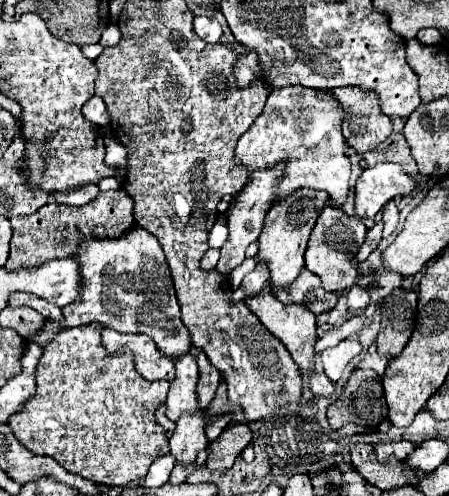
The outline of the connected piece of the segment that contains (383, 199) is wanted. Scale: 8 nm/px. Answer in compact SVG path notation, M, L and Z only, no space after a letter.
M386 162L366 168L356 182L356 216L374 218L392 198L408 196L414 188L416 180L400 164Z

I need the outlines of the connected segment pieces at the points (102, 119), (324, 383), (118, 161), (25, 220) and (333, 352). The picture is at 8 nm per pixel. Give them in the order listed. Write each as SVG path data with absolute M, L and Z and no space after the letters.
M92 96L84 106L82 106L82 114L88 122L100 126L100 128L106 128L110 124L110 116L108 116L108 110L106 110L106 104L102 98L98 96Z
M314 374L310 378L310 390L314 396L330 396L334 392L334 384L324 374Z
M110 136L104 138L104 144L106 144L106 162L126 170L126 148L118 140L114 140Z
M114 190L114 192L100 192L92 202L84 206L66 206L58 202L50 202L40 208L40 212L30 216L14 216L10 218L12 224L12 240L10 240L10 256L6 262L8 272L18 272L24 268L42 266L46 262L58 258L72 258L78 252L80 242L90 238L120 238L126 234L132 224L132 198L128 192Z
M346 338L342 342L338 342L336 346L332 348L326 348L320 358L322 358L322 368L326 372L326 376L332 380L332 382L338 382L342 378L342 372L346 368L346 364L356 358L358 354L362 352L362 346L358 340L352 340L352 338Z

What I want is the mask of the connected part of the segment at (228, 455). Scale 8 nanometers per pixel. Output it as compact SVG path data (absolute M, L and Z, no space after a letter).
M234 424L222 430L222 434L210 444L206 466L210 470L232 468L234 460L252 442L252 430L246 424Z

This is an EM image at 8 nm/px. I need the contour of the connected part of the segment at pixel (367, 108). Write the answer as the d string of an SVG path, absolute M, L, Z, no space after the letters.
M358 88L332 90L344 110L342 132L356 152L374 150L392 132L392 120L380 112L378 96L374 92L360 92Z

